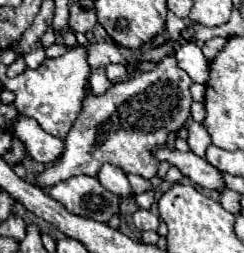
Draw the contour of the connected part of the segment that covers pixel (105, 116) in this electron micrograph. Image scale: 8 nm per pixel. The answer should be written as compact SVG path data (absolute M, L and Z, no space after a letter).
M166 56L166 60L154 66L154 70L142 72L138 78L108 88L104 96L94 96L88 86L82 112L64 139L62 156L36 176L36 184L40 188L52 188L54 184L64 182L76 174L96 176L104 162L110 162L124 172L152 178L158 170L158 160L154 160L150 150L162 146L170 132L176 132L186 124L192 104L188 92L190 84L190 76L174 64L174 56Z

